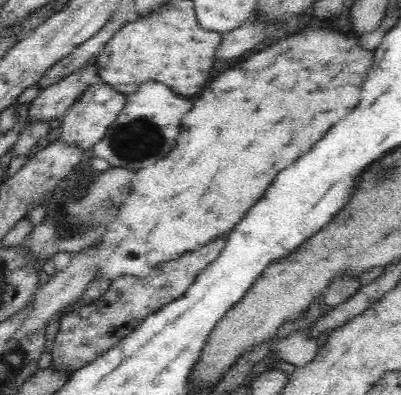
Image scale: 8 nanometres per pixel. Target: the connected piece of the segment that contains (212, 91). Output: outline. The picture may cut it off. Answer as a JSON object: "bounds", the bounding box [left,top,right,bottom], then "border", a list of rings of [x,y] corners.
{"bounds":[96,27,374,281],"border":[[[308,27],[308,29],[300,31],[298,35],[290,35],[286,39],[272,43],[264,51],[258,51],[250,59],[240,61],[238,65],[234,65],[234,67],[226,69],[222,75],[218,75],[202,91],[200,101],[194,103],[194,107],[182,117],[182,133],[176,141],[176,147],[170,151],[170,155],[166,159],[158,161],[156,165],[152,165],[148,169],[140,169],[136,173],[130,197],[122,203],[120,211],[116,211],[112,215],[114,223],[112,221],[106,223],[108,231],[106,231],[104,239],[100,239],[102,247],[96,247],[96,249],[106,249],[110,245],[116,245],[116,251],[112,253],[112,257],[108,256],[108,258],[120,259],[120,261],[118,261],[118,265],[108,265],[108,267],[102,265],[100,277],[110,277],[114,281],[124,275],[146,278],[158,265],[170,262],[179,255],[189,253],[189,251],[212,242],[213,239],[227,235],[242,219],[244,213],[262,197],[267,187],[270,187],[270,181],[274,179],[274,175],[278,175],[278,171],[286,169],[294,159],[298,159],[306,151],[310,151],[310,147],[314,147],[314,143],[322,137],[322,131],[326,131],[326,127],[332,127],[334,123],[338,123],[338,119],[342,119],[342,115],[346,115],[346,111],[350,111],[350,107],[354,107],[354,103],[358,103],[358,83],[362,83],[362,75],[366,75],[366,67],[370,67],[370,55],[374,55],[374,51],[362,49],[356,39],[346,37],[342,31],[336,31],[332,27]]]}

